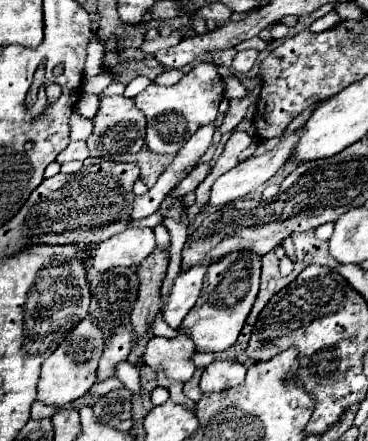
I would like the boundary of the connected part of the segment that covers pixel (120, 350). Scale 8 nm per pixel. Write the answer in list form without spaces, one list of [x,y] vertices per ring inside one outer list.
[[[125,322],[115,330],[111,340],[107,342],[107,348],[105,348],[105,352],[99,360],[97,378],[99,380],[111,378],[113,370],[115,370],[115,364],[121,362],[121,360],[127,360],[127,356],[131,352],[131,346],[133,346],[133,328],[131,328],[131,322]]]

